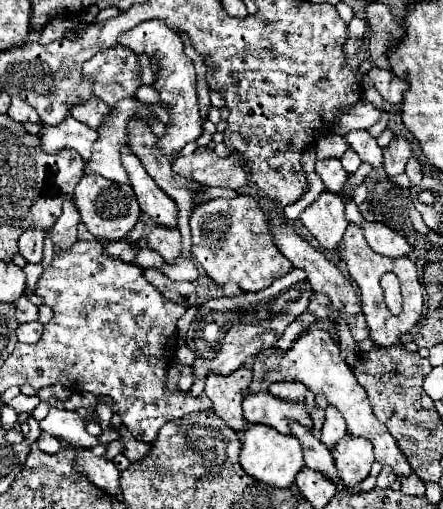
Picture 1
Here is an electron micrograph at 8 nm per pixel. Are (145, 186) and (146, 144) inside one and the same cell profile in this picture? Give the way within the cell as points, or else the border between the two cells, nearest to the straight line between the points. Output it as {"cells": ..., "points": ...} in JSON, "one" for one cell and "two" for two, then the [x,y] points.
{"cells":"two","points":[[130,148],[141,160],[143,167],[155,180],[155,183],[177,203],[179,208],[177,229]]}

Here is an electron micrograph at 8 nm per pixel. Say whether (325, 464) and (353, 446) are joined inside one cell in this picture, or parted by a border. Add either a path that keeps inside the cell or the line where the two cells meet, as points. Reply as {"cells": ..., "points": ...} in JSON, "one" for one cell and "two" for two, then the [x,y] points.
{"cells":"two","points":[[332,450],[333,457],[335,458],[335,465],[338,467],[343,483],[347,487],[356,489]]}

